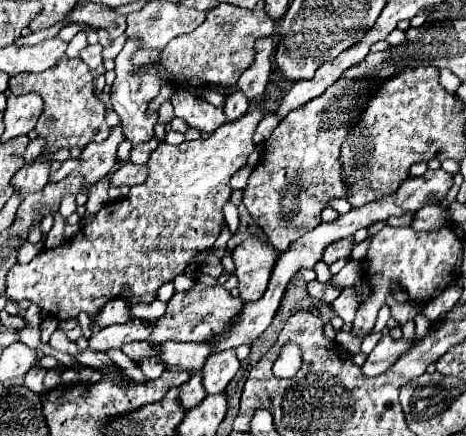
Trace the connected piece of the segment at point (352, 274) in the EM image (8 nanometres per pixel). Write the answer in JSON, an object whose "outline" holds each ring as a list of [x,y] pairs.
{"outline":[[[351,259],[337,275],[331,277],[331,285],[337,287],[337,289],[345,289],[345,287],[353,287],[363,275],[363,269],[361,269],[361,263]]]}

